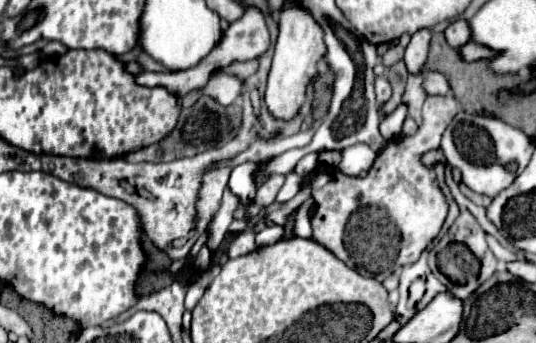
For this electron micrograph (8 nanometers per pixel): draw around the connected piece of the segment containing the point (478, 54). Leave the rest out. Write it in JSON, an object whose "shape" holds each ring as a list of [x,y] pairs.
{"shape":[[[470,41],[470,43],[466,43],[466,45],[460,47],[460,55],[462,55],[464,61],[478,61],[478,59],[488,59],[488,57],[494,59],[496,51],[490,49],[490,47],[486,47],[486,45],[478,45],[478,43]]]}

